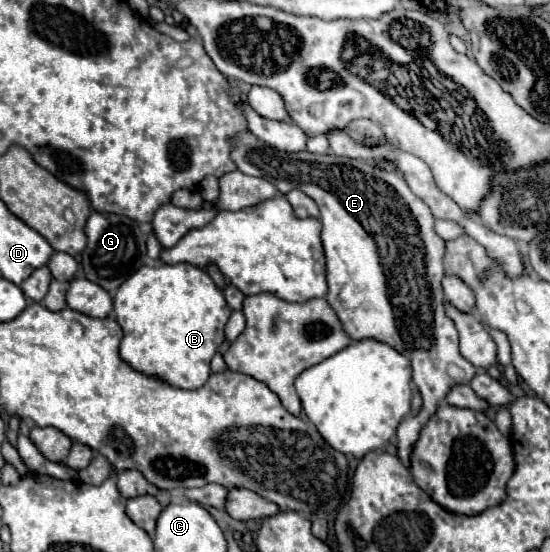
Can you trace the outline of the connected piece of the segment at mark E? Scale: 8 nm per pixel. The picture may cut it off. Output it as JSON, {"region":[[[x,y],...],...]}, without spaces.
{"region":[[[241,132],[233,140],[231,158],[243,174],[265,178],[273,182],[283,194],[299,188],[317,202],[323,224],[321,240],[327,256],[327,302],[337,312],[343,328],[355,342],[373,338],[377,342],[389,344],[399,354],[407,356],[409,362],[413,360],[413,382],[423,396],[423,408],[417,416],[405,418],[397,428],[397,456],[405,466],[409,466],[411,448],[423,424],[437,410],[439,402],[447,396],[451,386],[469,384],[469,380],[477,372],[477,368],[469,360],[465,360],[459,350],[453,350],[453,320],[445,314],[445,296],[441,288],[441,280],[445,276],[445,240],[433,232],[433,214],[429,206],[421,198],[417,198],[409,190],[403,176],[393,170],[383,170],[365,160],[341,158],[335,154],[319,156],[311,152],[279,152],[255,138],[251,132]]]}

